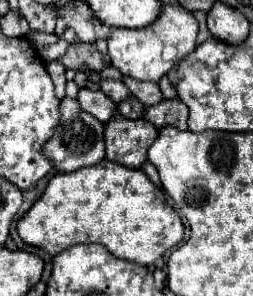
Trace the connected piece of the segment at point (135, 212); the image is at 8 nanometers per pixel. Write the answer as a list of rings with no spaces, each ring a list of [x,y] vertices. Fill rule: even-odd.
[[[102,160],[96,166],[88,166],[70,174],[56,174],[54,178],[50,178],[44,194],[18,220],[16,230],[26,244],[38,246],[52,256],[70,248],[70,244],[96,242],[96,244],[106,246],[116,258],[136,262],[142,266],[154,264],[168,248],[176,246],[184,236],[182,220],[174,212],[174,208],[168,204],[164,192],[140,168],[130,170],[110,160]]]

